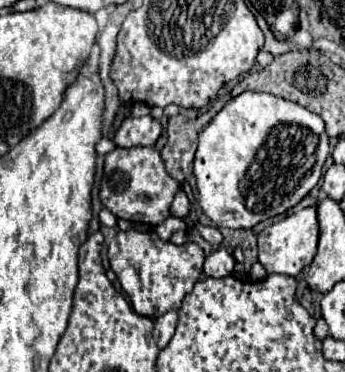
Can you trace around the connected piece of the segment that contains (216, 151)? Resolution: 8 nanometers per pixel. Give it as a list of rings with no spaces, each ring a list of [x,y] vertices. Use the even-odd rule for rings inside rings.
[[[245,91],[227,101],[227,105],[199,133],[197,153],[193,161],[193,173],[199,191],[197,201],[203,213],[217,227],[251,229],[257,223],[295,207],[317,185],[327,155],[329,135],[325,133],[325,123],[319,115],[293,101],[285,101],[269,93]]]

